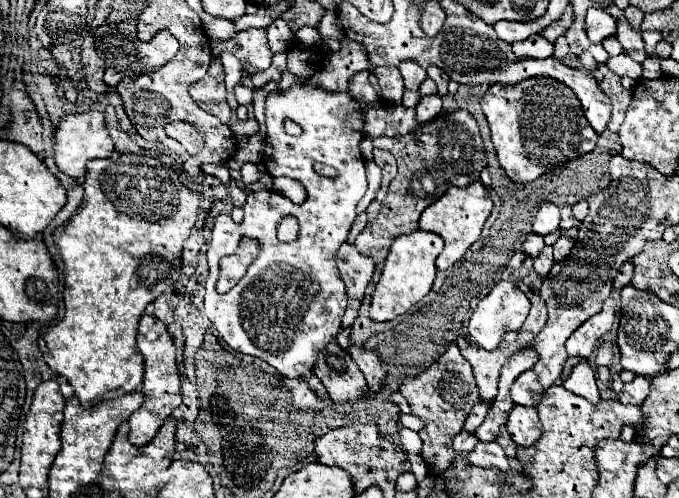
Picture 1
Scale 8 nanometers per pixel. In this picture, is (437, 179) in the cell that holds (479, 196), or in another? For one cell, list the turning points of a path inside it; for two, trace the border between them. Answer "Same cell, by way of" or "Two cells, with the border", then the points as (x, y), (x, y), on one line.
Two cells, with the border (418, 228), (420, 214), (437, 199), (440, 199), (449, 187), (465, 188), (467, 185), (472, 184), (473, 181), (480, 180)

